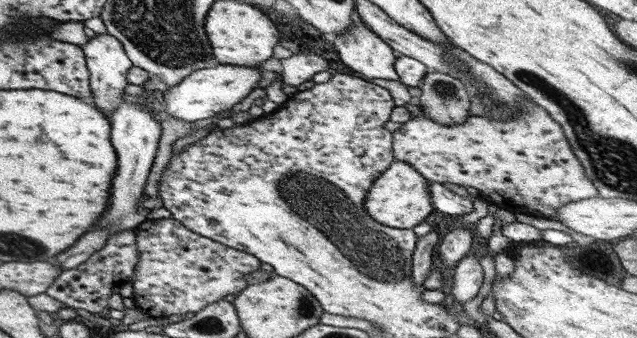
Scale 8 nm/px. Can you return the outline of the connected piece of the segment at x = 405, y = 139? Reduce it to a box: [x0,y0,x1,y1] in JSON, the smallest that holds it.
[392,98,598,219]

